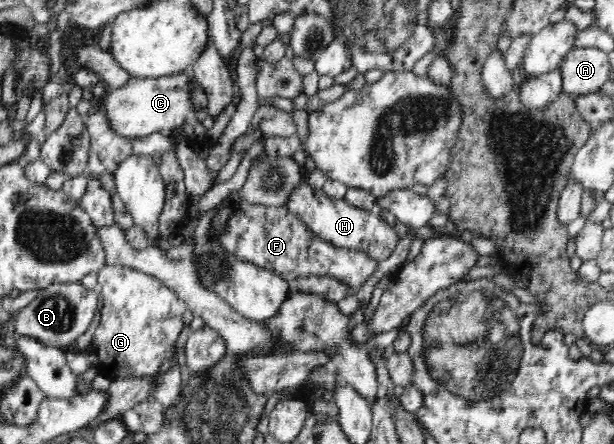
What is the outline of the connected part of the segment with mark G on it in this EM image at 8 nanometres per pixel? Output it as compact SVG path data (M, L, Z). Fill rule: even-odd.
M106 264L97 271L97 275L97 290L102 293L103 301L100 323L94 329L92 344L93 353L99 358L97 372L111 381L163 375L164 381L155 383L155 391L151 395L167 408L178 406L181 374L176 340L185 327L185 301L162 280L128 266ZM166 364L170 367L162 371L165 374L156 374Z

